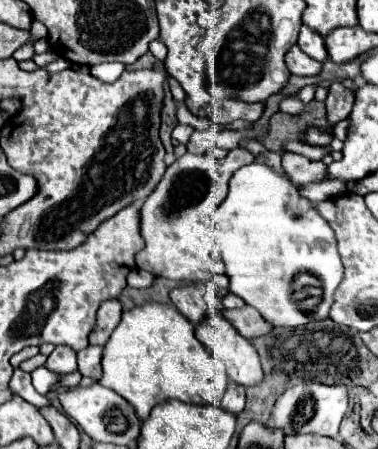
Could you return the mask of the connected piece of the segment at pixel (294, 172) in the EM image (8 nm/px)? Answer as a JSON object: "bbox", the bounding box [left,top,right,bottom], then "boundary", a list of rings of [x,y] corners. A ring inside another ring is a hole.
{"bbox":[282,152,328,188],"boundary":[[[294,152],[282,154],[282,168],[290,174],[294,184],[298,184],[302,188],[310,182],[316,182],[316,176],[326,176],[326,170],[328,170],[324,162],[314,162],[314,160],[308,160],[306,156],[294,154]]]}

